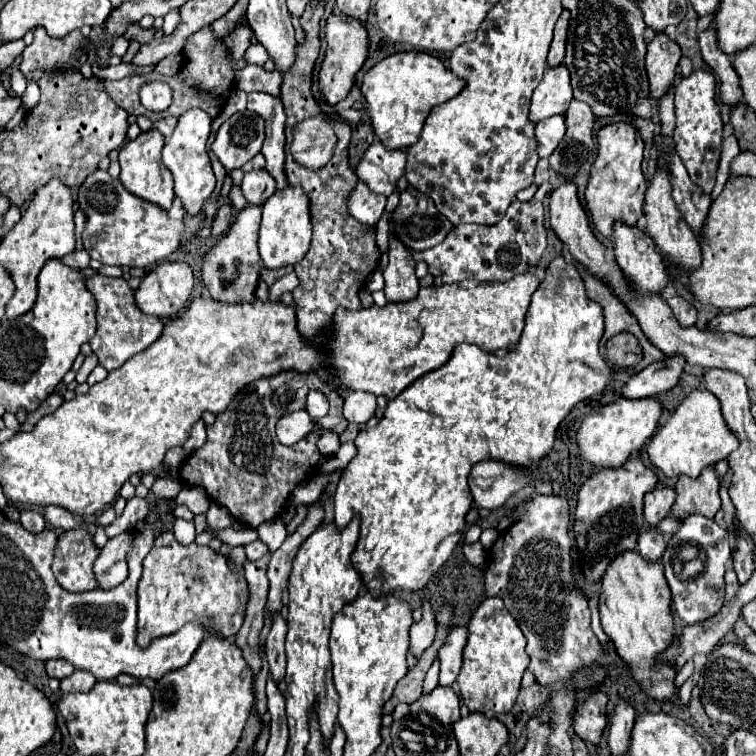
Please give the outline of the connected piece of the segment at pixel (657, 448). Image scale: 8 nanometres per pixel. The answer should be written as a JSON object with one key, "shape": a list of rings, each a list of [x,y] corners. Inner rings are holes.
{"shape":[[[692,391],[672,413],[672,417],[656,431],[646,451],[650,463],[662,471],[666,477],[682,477],[688,475],[696,479],[700,471],[708,465],[716,465],[726,459],[728,453],[738,449],[738,441],[730,429],[724,425],[724,417],[720,413],[720,403],[710,391]]]}

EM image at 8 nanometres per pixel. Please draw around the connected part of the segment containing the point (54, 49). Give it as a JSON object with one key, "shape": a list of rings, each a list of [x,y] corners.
{"shape":[[[44,29],[34,31],[34,41],[30,47],[22,53],[20,71],[24,75],[30,75],[32,71],[46,71],[54,73],[56,69],[64,67],[64,63],[70,61],[70,57],[80,53],[80,45],[86,45],[88,39],[82,37],[80,31],[72,31],[68,37],[52,39]]]}

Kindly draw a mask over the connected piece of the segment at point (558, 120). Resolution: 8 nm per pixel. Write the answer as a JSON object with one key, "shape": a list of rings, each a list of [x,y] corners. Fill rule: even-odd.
{"shape":[[[564,115],[544,119],[536,125],[536,153],[538,157],[548,157],[552,149],[560,143],[560,137],[564,137]]]}

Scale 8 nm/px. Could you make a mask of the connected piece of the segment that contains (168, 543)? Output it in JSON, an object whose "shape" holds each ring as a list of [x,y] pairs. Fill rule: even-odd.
{"shape":[[[162,533],[142,561],[142,579],[138,583],[138,635],[136,645],[146,649],[152,639],[170,635],[190,621],[220,629],[222,637],[232,637],[244,623],[248,585],[230,573],[226,557],[196,543],[180,545],[174,533]]]}

